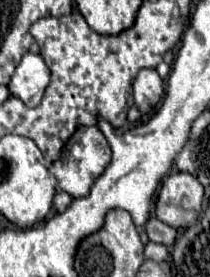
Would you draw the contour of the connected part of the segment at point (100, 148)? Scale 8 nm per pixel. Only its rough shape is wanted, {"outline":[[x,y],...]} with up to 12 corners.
{"outline":[[79,126],[49,166],[61,190],[89,194],[111,162],[97,126]]}

